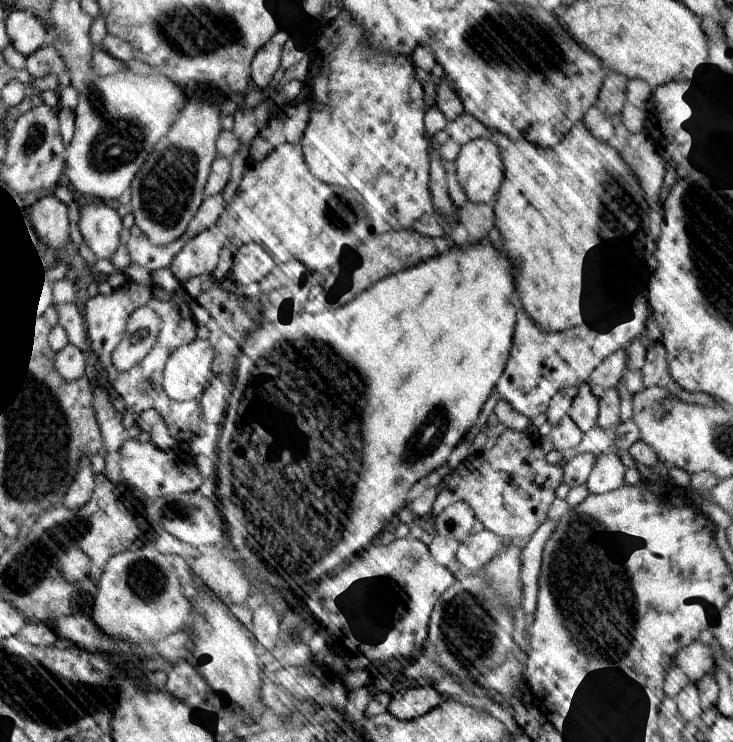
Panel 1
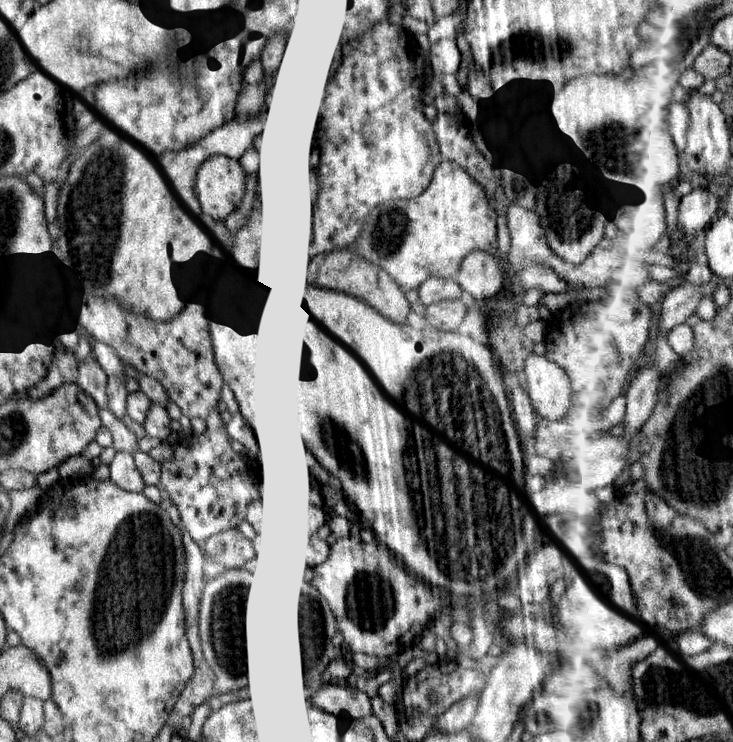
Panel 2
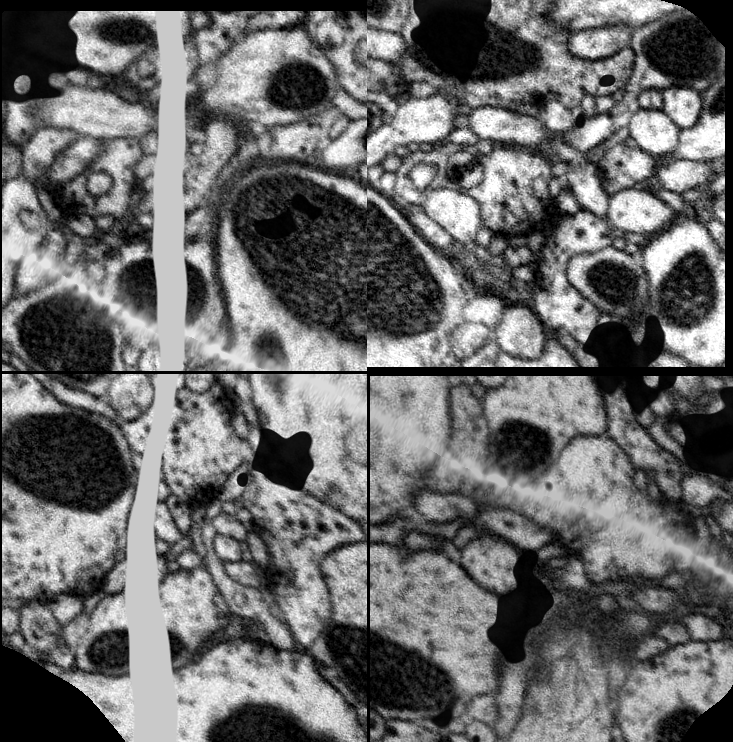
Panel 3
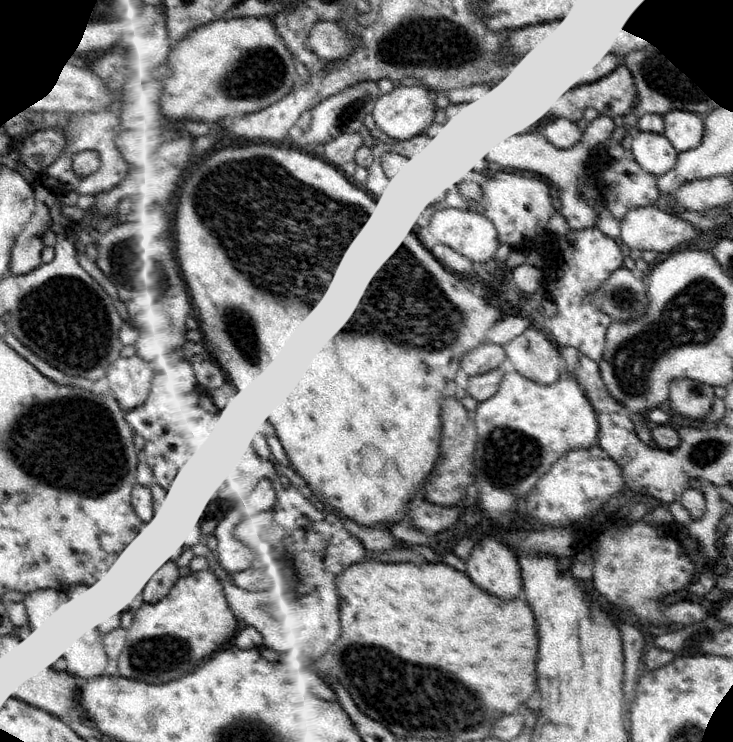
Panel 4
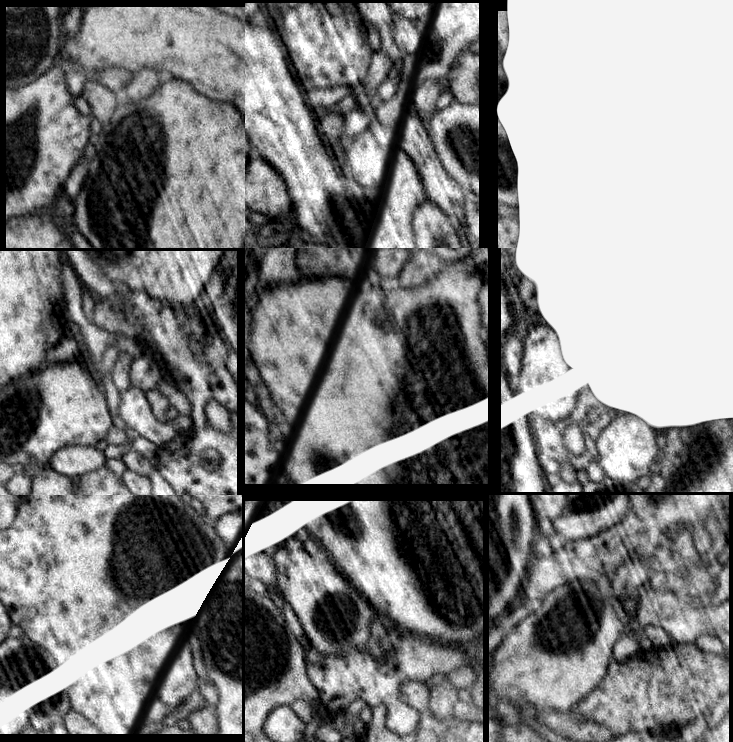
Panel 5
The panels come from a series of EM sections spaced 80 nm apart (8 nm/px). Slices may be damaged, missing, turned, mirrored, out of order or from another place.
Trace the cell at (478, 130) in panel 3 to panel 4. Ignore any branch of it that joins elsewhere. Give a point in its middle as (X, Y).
(531, 150)

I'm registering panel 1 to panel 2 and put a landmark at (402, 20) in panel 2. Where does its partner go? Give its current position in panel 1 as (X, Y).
(343, 8)

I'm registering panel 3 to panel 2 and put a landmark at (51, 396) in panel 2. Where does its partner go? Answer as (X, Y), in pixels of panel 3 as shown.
(203, 626)

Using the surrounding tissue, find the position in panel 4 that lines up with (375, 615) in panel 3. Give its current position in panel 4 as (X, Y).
(383, 631)

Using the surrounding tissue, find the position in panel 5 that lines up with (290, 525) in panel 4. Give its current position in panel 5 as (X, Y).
(202, 384)

